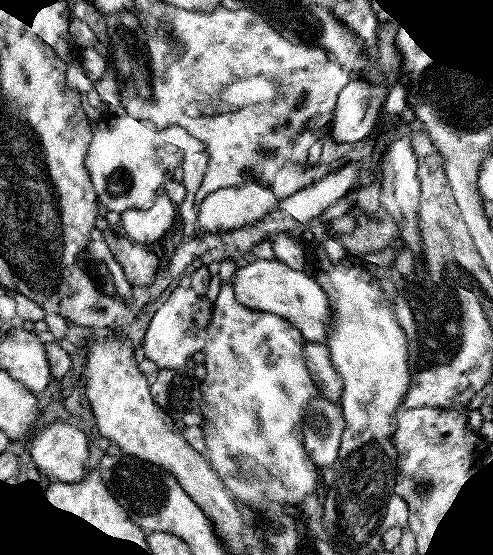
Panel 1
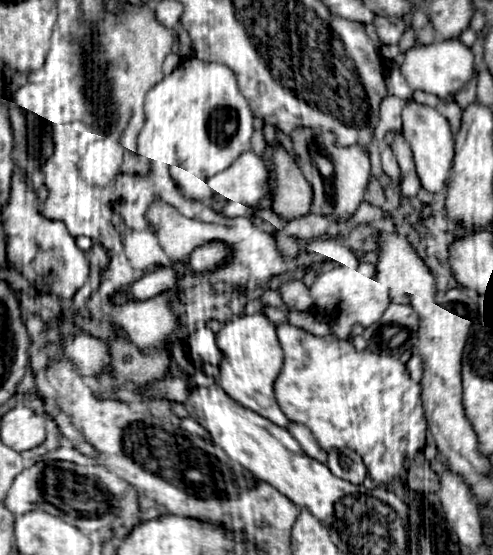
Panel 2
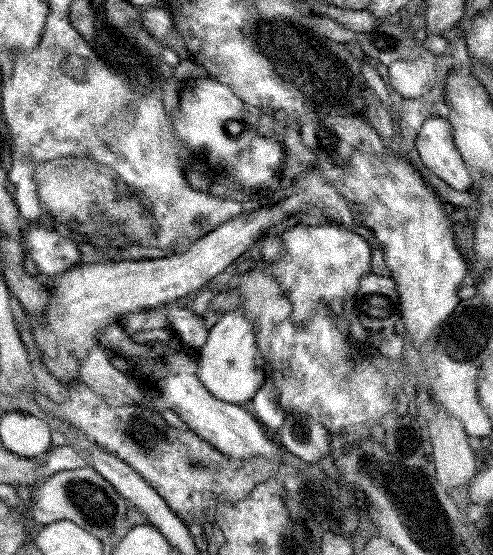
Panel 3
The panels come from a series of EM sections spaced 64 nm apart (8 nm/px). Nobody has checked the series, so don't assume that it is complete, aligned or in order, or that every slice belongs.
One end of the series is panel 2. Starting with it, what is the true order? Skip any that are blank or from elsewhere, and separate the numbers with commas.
2, 1, 3

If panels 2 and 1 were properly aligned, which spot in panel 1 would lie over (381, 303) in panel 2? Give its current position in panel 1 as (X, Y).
(162, 365)

